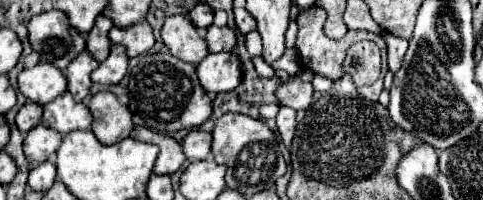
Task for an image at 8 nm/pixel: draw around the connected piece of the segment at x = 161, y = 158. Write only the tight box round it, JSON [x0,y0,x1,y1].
[132,127,186,175]

